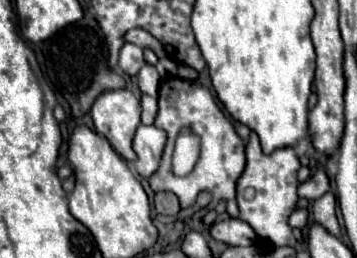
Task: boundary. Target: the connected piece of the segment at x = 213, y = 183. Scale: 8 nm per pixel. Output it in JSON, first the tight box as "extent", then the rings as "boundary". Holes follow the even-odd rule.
{"extent":[149,78,245,216],"boundary":[[[165,78],[161,84],[161,90],[159,90],[159,114],[155,118],[155,126],[167,132],[167,146],[165,146],[159,170],[149,178],[153,192],[173,192],[179,198],[181,208],[189,208],[195,204],[197,194],[201,190],[209,190],[213,194],[213,200],[209,202],[207,208],[199,210],[197,216],[205,216],[209,210],[213,210],[219,204],[219,200],[235,198],[237,180],[245,170],[245,144],[239,138],[239,134],[235,132],[229,118],[219,110],[211,92],[205,86],[201,86],[199,82],[193,82],[193,80],[189,82],[189,80],[181,80],[181,78]],[[183,128],[189,128],[189,130],[193,130],[193,134],[199,136],[201,156],[199,156],[199,162],[195,164],[193,172],[179,178],[179,176],[173,176],[173,172],[171,172],[171,154],[173,154],[175,138],[179,136],[179,132]]]}

